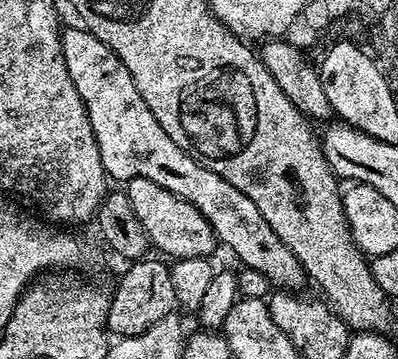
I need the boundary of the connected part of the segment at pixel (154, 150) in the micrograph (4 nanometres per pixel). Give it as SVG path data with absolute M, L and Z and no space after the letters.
M75 27L63 29L60 37L62 54L66 58L66 70L70 70L70 78L88 111L90 126L109 177L121 182L150 178L150 182L166 186L166 190L178 194L204 215L217 241L223 247L225 244L241 260L243 267L258 270L277 289L303 289L300 287L306 284L306 277L302 262L298 262L290 246L286 246L286 242L282 242L282 238L270 230L270 222L262 218L258 206L254 206L254 202L250 202L242 190L230 186L226 178L218 178L214 170L206 170L206 166L177 146L174 138L162 130L142 94L138 94L134 78L130 78L130 70L126 70L118 54L114 54L110 46L98 42L98 38L94 38L87 28Z

